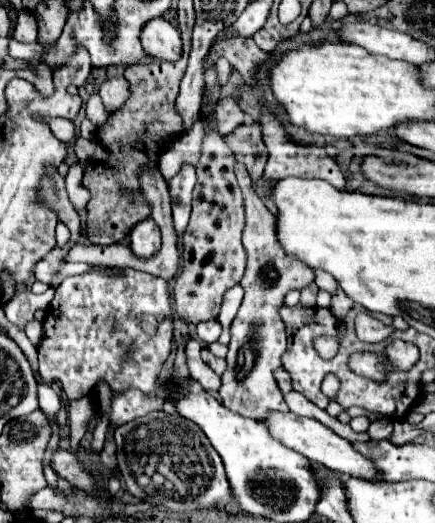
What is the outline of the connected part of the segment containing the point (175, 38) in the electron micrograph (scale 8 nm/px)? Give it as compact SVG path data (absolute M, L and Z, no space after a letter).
M155 18L147 22L141 34L141 42L143 50L147 50L149 56L161 58L165 62L179 60L183 52L179 30L173 24L169 24L165 18Z

